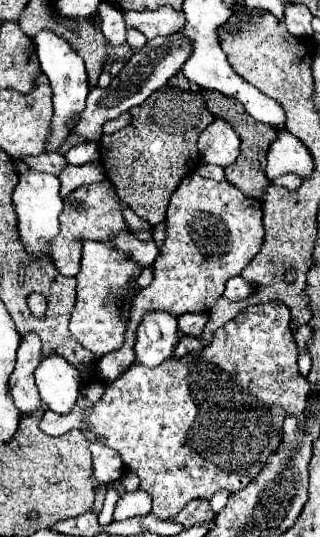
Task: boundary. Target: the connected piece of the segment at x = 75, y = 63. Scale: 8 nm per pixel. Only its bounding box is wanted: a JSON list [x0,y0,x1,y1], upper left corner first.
[34,30,90,152]

